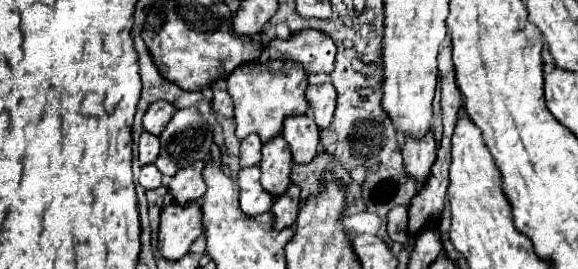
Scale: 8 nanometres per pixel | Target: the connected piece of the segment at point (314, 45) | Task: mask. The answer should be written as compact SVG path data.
M297 31L289 39L267 43L269 59L291 59L303 65L305 73L331 73L335 67L335 43L321 31Z

